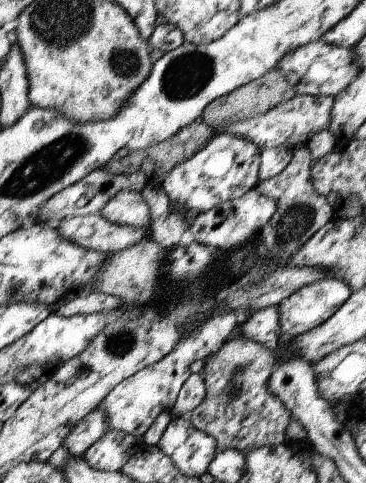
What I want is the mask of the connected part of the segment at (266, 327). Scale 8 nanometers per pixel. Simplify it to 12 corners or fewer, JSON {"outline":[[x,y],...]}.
{"outline":[[278,308],[251,313],[246,339],[275,348],[282,335]]}

